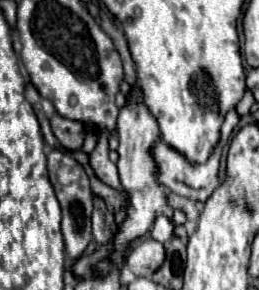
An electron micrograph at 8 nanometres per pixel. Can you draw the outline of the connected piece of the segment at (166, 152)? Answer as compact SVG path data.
M157 139L151 147L151 157L157 167L157 181L177 195L193 201L207 201L219 187L219 153L213 153L201 165L193 165L181 153Z

